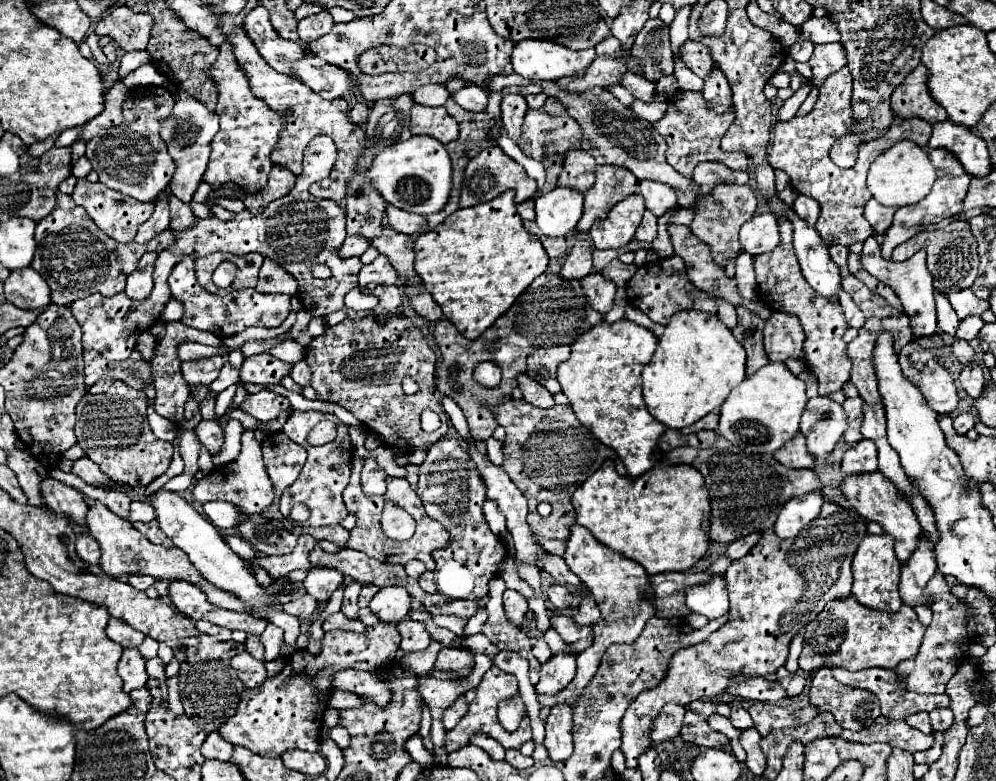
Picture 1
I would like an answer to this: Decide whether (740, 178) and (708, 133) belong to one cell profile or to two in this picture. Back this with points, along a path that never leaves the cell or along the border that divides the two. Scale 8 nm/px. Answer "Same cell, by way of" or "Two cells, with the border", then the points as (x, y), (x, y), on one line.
Two cells, with the border (692, 178), (695, 167), (699, 163), (707, 161), (716, 161), (733, 170), (747, 172)

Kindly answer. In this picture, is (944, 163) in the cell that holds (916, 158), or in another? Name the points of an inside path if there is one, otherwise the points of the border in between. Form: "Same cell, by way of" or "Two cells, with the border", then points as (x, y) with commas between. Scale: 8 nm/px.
Two cells, with the border (896, 210), (920, 203), (931, 192), (936, 181), (936, 169), (929, 159), (927, 149)

